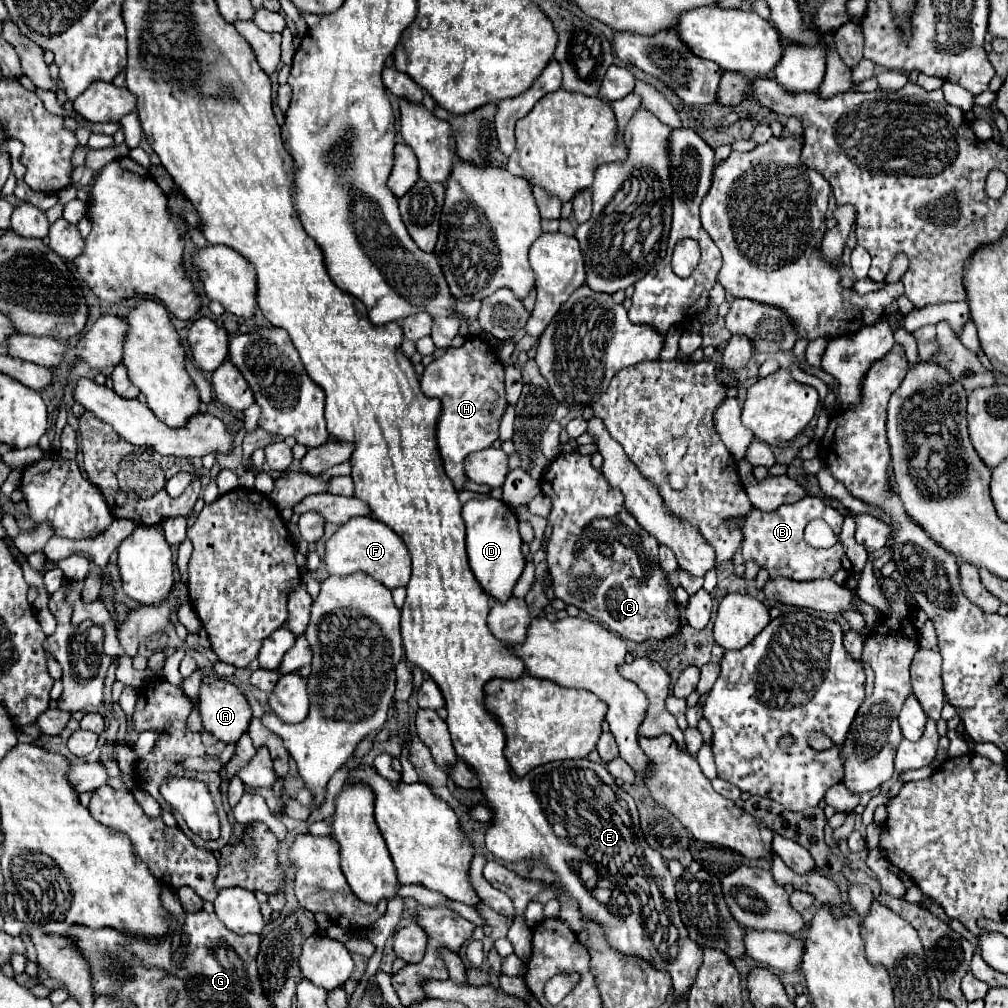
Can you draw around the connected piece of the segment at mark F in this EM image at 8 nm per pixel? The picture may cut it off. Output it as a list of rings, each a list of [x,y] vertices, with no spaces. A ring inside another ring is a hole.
[[[354,517],[344,523],[326,543],[326,569],[330,575],[346,577],[356,571],[364,571],[388,589],[406,587],[410,581],[410,553],[404,541],[390,531],[384,523],[372,517]]]

